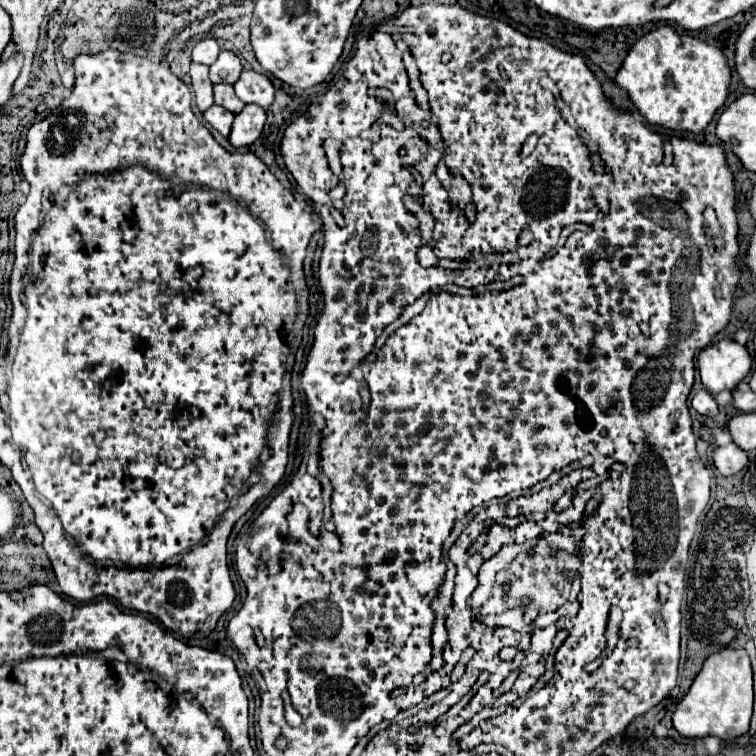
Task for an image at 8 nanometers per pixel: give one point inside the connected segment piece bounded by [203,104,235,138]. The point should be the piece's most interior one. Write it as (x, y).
(219, 118)

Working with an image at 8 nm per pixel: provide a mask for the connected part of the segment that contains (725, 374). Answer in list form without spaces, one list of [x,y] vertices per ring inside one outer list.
[[[723,338],[699,352],[697,366],[703,386],[717,394],[721,390],[733,390],[749,374],[751,356],[745,346],[731,338]]]

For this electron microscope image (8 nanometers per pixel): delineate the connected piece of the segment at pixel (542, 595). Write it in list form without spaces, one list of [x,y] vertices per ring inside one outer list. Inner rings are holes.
[[[543,538],[534,547],[534,553],[531,556],[517,556],[509,568],[509,580],[508,572],[506,571],[500,571],[496,575],[495,586],[490,599],[485,603],[484,611],[490,611],[490,613],[497,615],[501,614],[520,605],[524,597],[530,599],[530,604],[525,608],[523,614],[524,621],[527,623],[533,621],[541,614],[557,611],[561,606],[561,601],[564,601],[564,597],[568,597],[571,591],[570,579],[558,573],[561,573],[564,569],[577,573],[573,570],[573,566],[569,566],[569,568],[565,566],[567,562],[569,564],[575,562],[575,556],[565,556],[565,552],[559,551],[556,556],[552,556],[549,542],[546,538]],[[504,584],[509,585],[509,589],[506,592],[503,588]]]

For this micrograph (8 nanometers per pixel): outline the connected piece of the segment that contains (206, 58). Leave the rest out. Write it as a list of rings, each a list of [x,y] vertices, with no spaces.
[[[205,38],[205,40],[201,40],[201,42],[193,48],[191,60],[193,60],[195,64],[211,66],[211,64],[217,60],[219,52],[221,52],[221,48],[219,48],[217,40],[215,40],[215,38]]]

